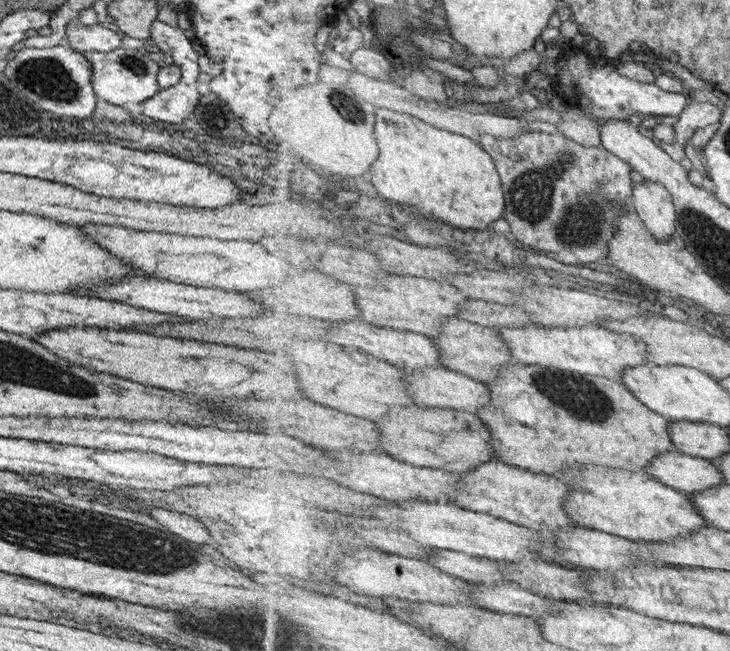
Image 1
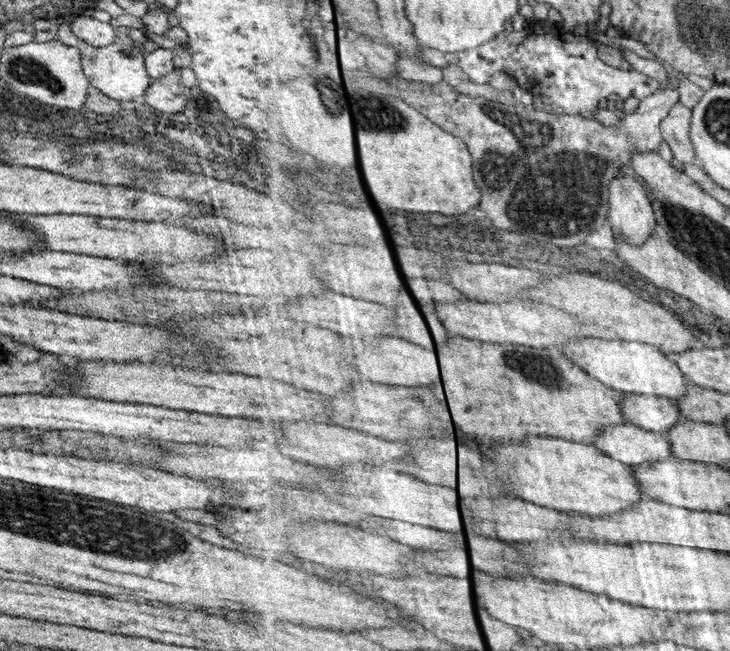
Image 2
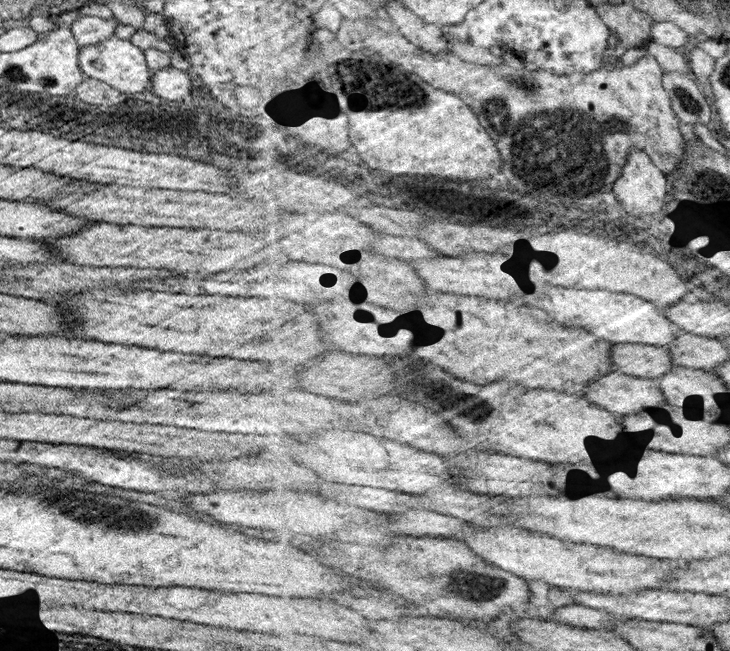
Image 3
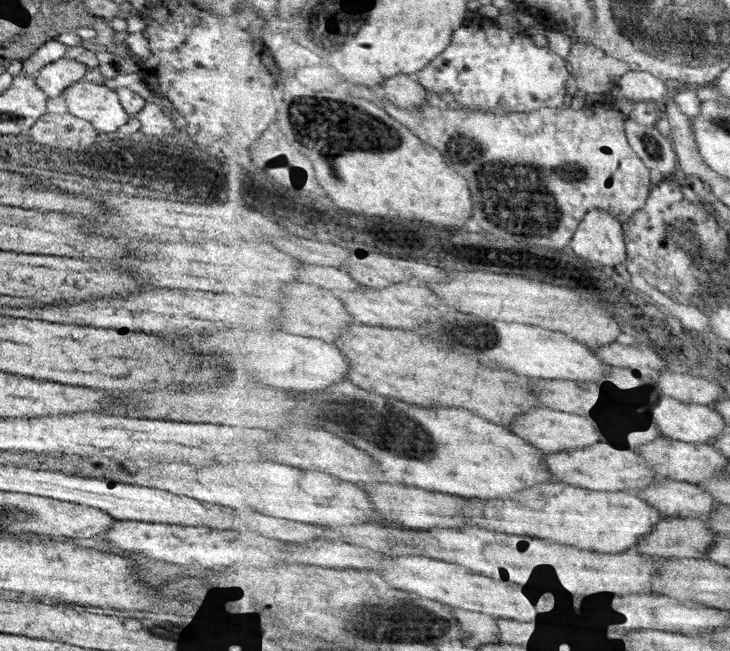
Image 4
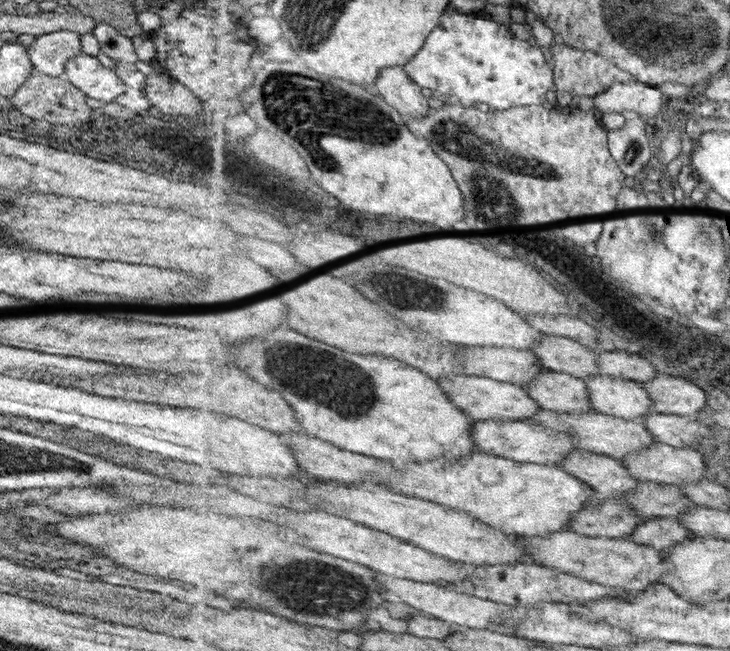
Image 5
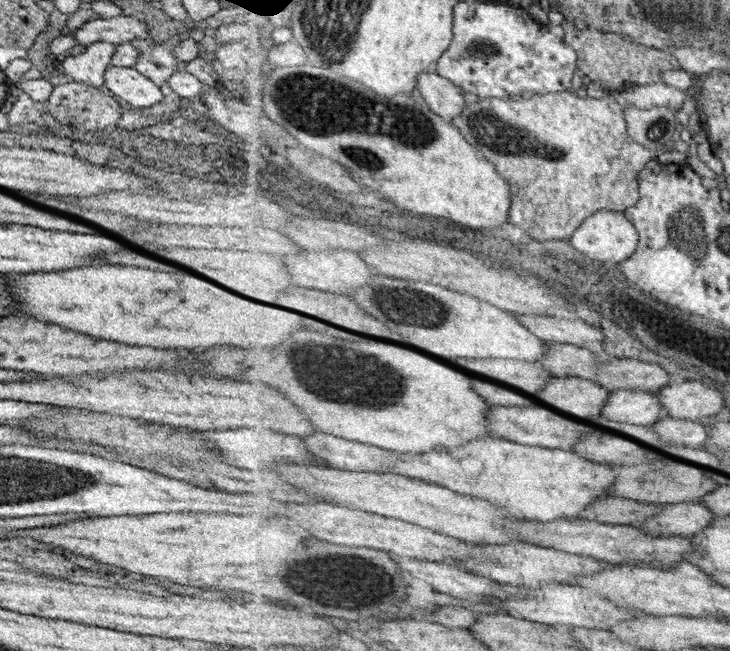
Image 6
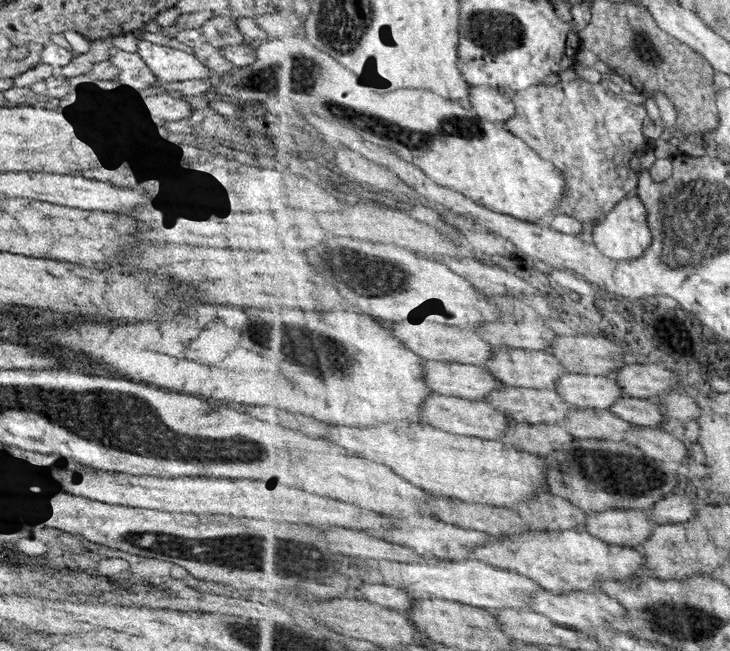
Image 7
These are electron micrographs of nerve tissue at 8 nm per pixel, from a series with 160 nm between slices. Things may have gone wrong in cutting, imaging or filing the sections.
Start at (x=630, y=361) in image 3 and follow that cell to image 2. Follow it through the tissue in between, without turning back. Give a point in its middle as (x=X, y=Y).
(x=658, y=414)

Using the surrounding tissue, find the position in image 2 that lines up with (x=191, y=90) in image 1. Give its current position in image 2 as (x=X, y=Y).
(x=178, y=74)

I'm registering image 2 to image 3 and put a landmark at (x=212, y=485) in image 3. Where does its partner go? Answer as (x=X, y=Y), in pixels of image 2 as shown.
(x=197, y=503)

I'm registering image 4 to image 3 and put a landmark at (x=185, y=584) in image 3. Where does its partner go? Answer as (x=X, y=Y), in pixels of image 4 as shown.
(x=145, y=619)

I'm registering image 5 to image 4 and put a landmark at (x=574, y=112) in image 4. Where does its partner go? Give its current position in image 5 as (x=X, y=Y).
(x=562, y=112)

